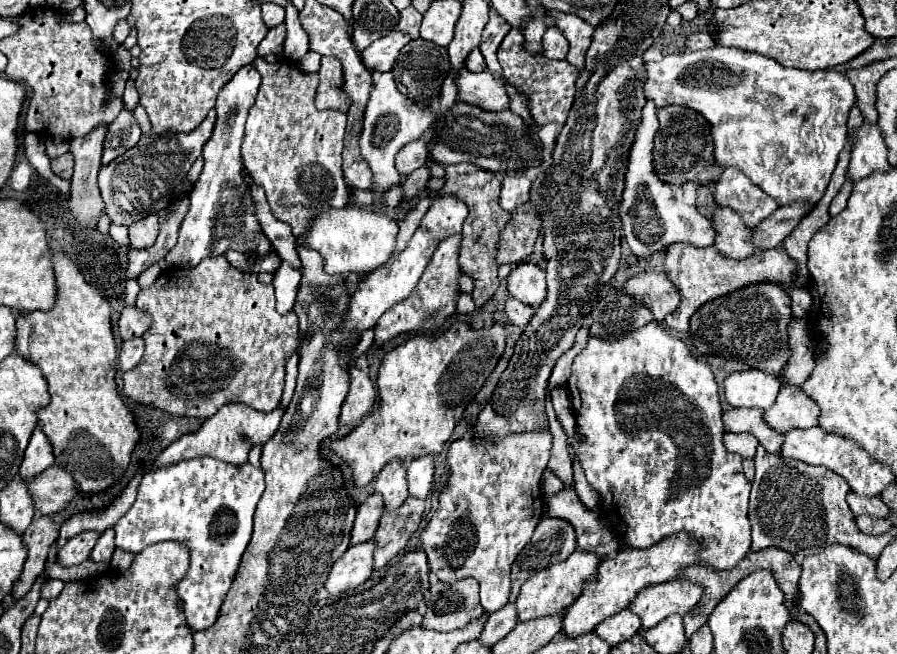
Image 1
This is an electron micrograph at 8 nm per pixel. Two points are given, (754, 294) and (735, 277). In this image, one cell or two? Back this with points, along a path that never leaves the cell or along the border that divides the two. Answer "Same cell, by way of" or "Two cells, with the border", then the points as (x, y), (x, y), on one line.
Two cells, with the border (688, 334), (690, 318), (705, 303), (757, 283), (774, 283), (784, 287), (792, 301), (794, 318)

